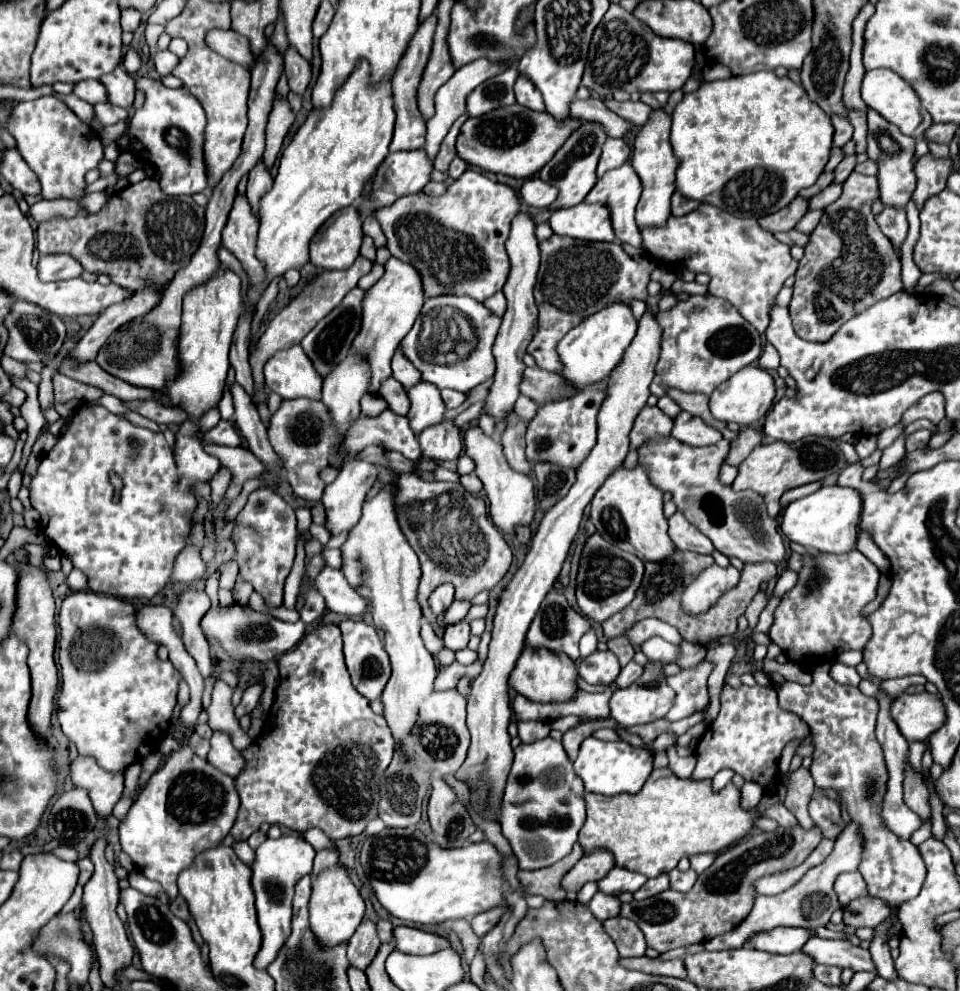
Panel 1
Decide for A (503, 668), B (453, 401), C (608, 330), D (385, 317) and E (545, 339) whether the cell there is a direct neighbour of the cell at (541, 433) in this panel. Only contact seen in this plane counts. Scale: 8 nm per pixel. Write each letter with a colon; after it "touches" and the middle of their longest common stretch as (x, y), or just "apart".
A: touches (596, 426)
B: apart
C: touches (591, 383)
D: apart
E: apart

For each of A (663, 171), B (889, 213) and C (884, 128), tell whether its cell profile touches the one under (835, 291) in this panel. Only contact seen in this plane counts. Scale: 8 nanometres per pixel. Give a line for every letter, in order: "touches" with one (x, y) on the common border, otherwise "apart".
A: apart
B: touches (882, 231)
C: touches (878, 187)

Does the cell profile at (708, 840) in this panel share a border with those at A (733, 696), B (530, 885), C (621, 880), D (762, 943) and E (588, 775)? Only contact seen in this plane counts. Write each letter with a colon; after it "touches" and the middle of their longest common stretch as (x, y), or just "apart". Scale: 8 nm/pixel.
A: touches (700, 780)
B: touches (582, 846)
C: touches (632, 870)
D: apart
E: touches (623, 792)

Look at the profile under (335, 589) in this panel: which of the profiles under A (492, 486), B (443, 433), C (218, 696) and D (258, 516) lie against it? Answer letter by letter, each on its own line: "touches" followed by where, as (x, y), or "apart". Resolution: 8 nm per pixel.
A: apart
B: apart
C: apart
D: apart

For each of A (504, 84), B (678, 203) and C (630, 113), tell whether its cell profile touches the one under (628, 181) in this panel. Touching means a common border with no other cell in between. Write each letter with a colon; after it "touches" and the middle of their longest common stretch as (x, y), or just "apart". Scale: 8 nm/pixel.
A: apart
B: apart
C: apart

